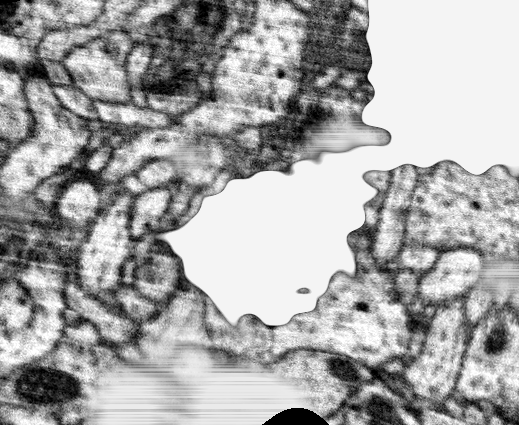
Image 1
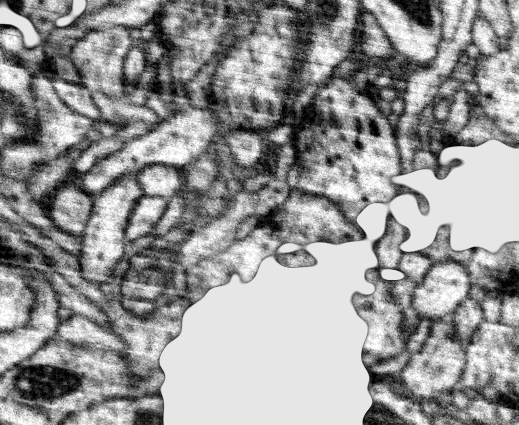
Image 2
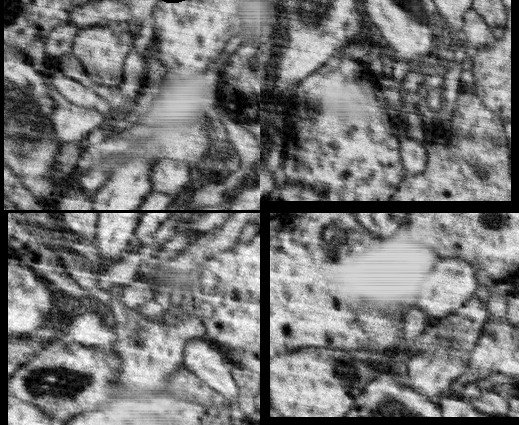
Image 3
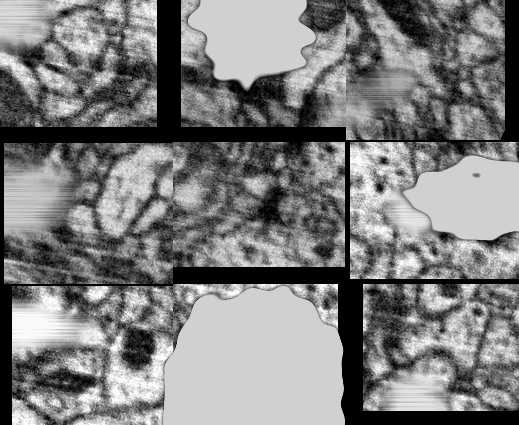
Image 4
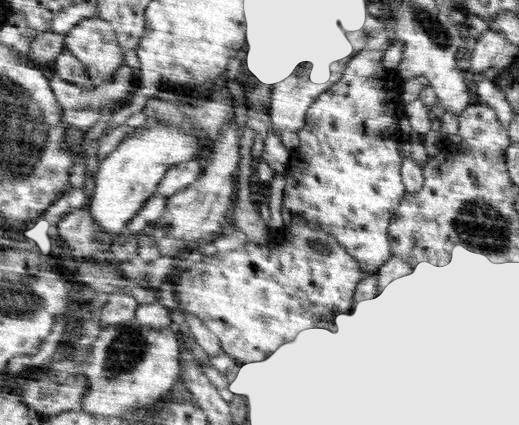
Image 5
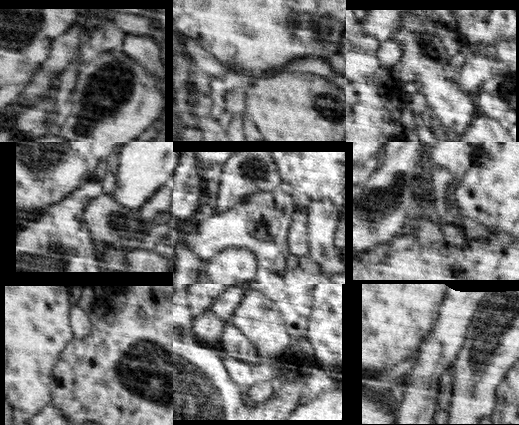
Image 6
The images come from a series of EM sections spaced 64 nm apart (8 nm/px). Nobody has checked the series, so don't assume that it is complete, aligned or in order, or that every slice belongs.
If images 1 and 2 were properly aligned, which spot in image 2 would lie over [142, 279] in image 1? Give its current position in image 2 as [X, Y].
[136, 281]

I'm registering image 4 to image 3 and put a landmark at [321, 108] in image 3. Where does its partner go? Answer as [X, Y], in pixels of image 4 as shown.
[338, 105]

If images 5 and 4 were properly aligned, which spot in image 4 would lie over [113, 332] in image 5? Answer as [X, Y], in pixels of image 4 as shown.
[123, 337]

